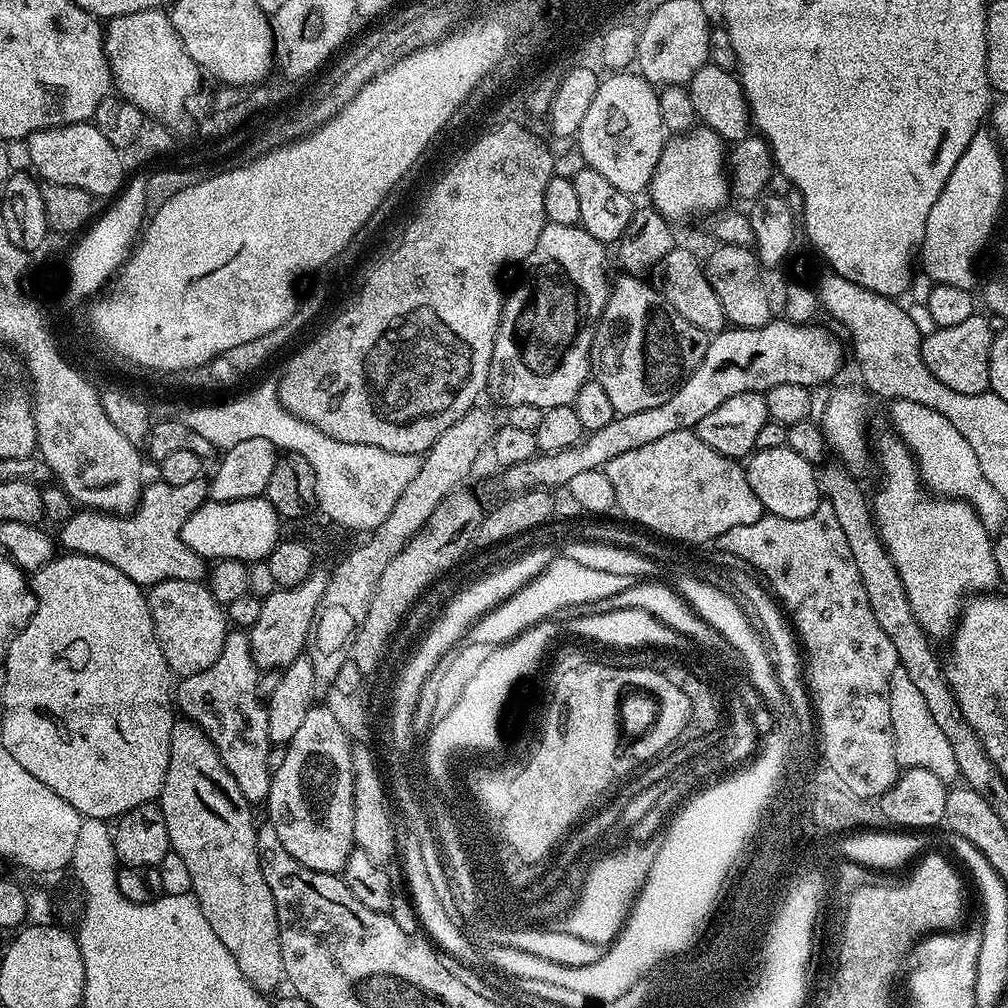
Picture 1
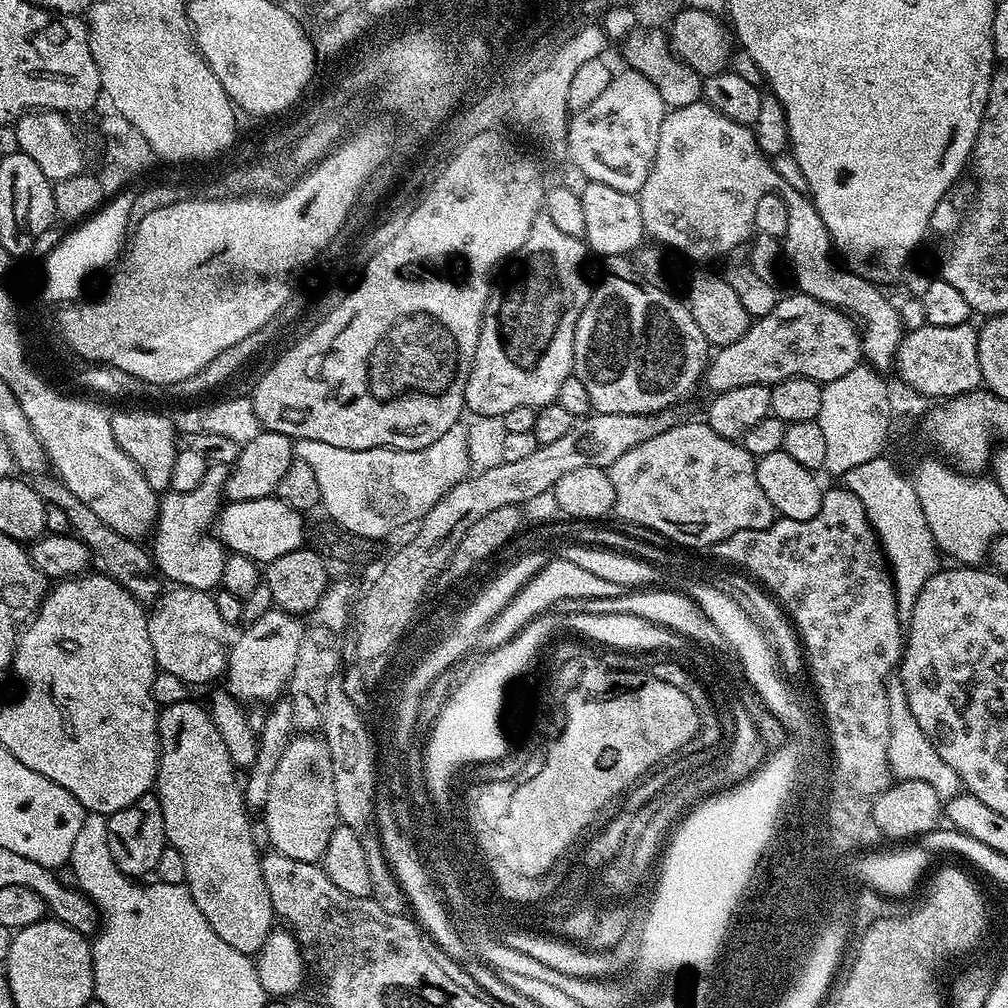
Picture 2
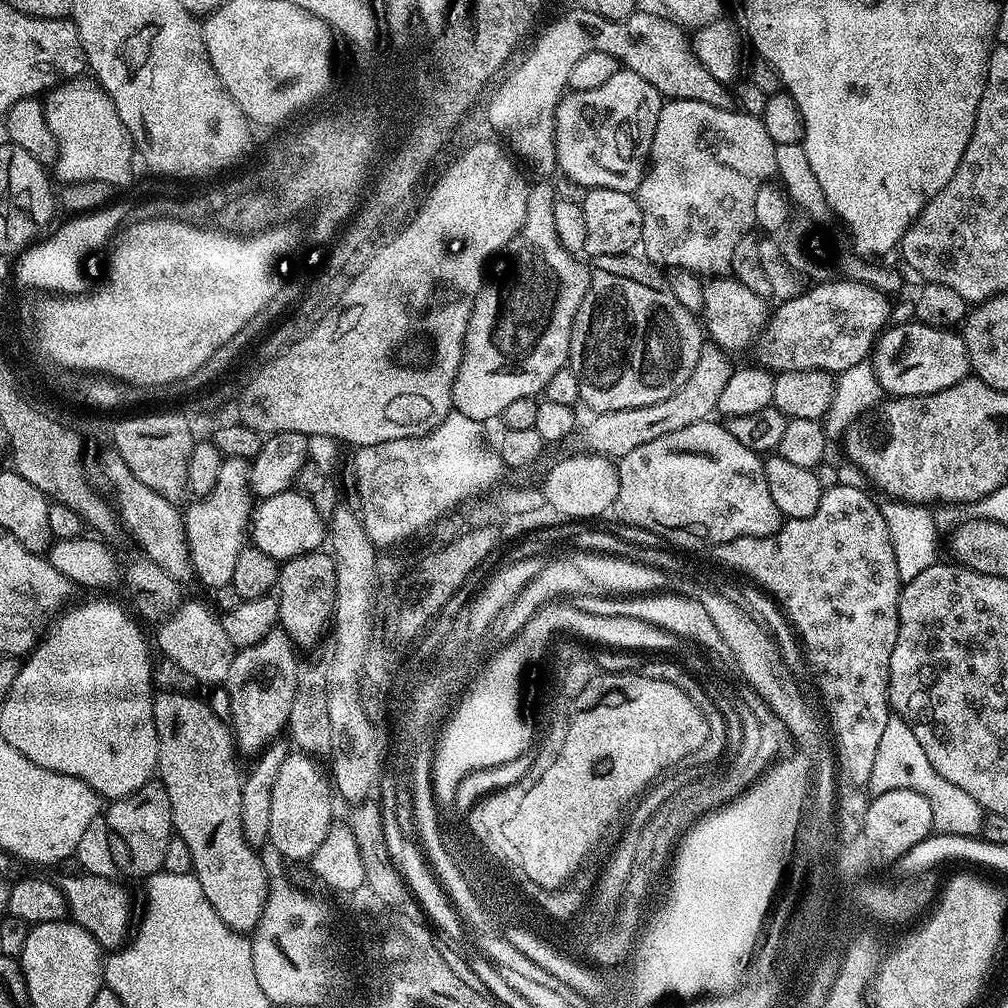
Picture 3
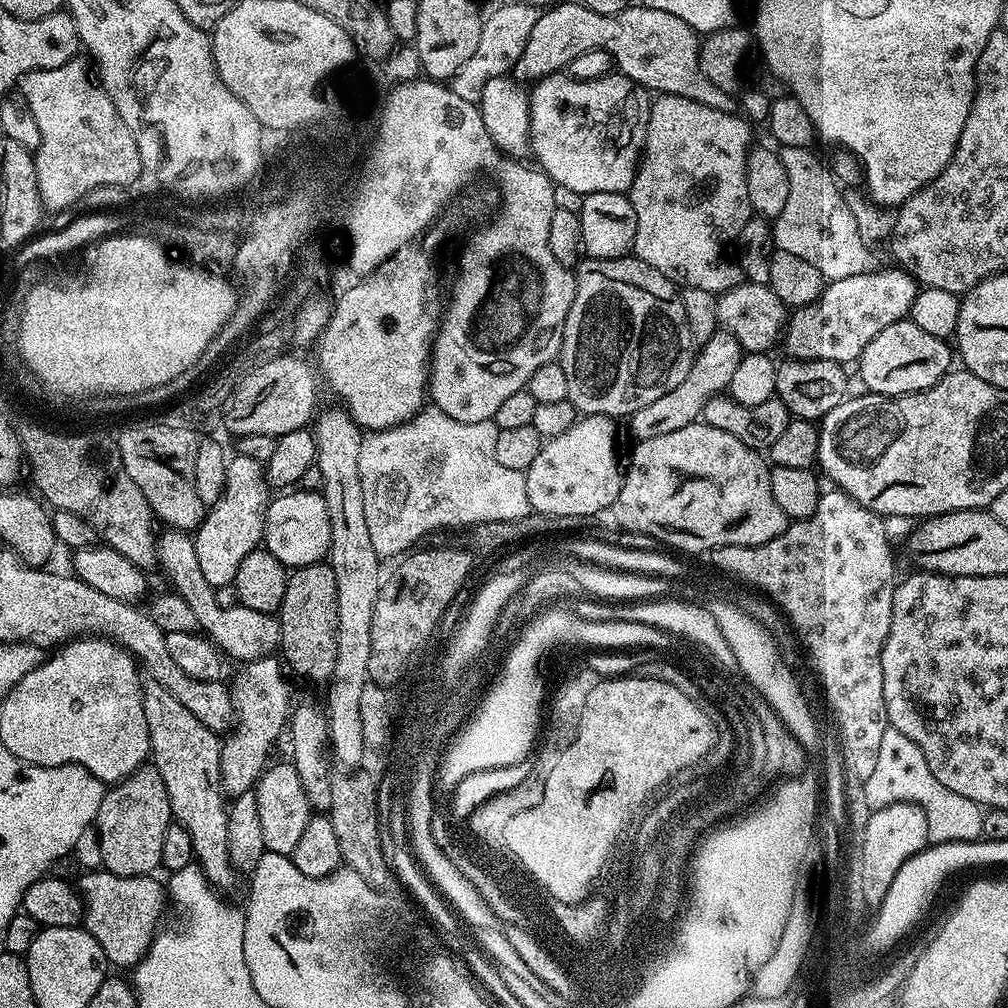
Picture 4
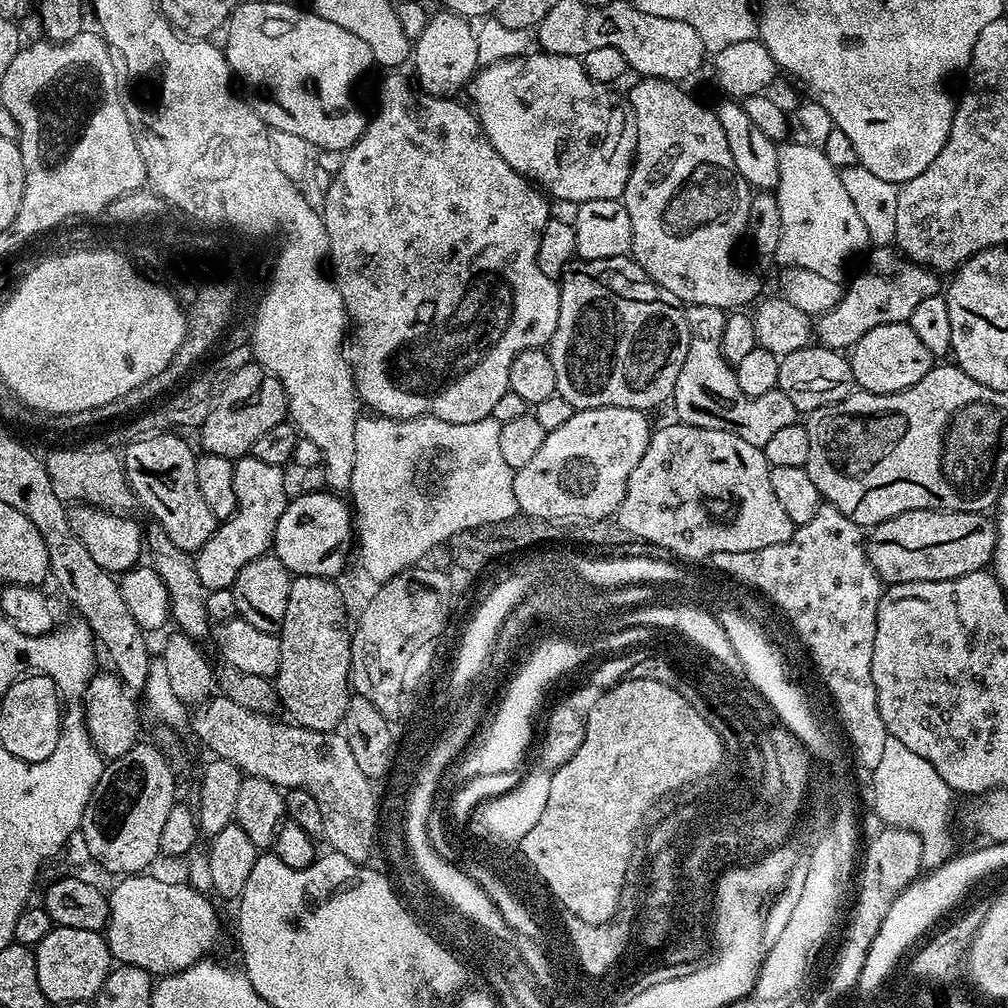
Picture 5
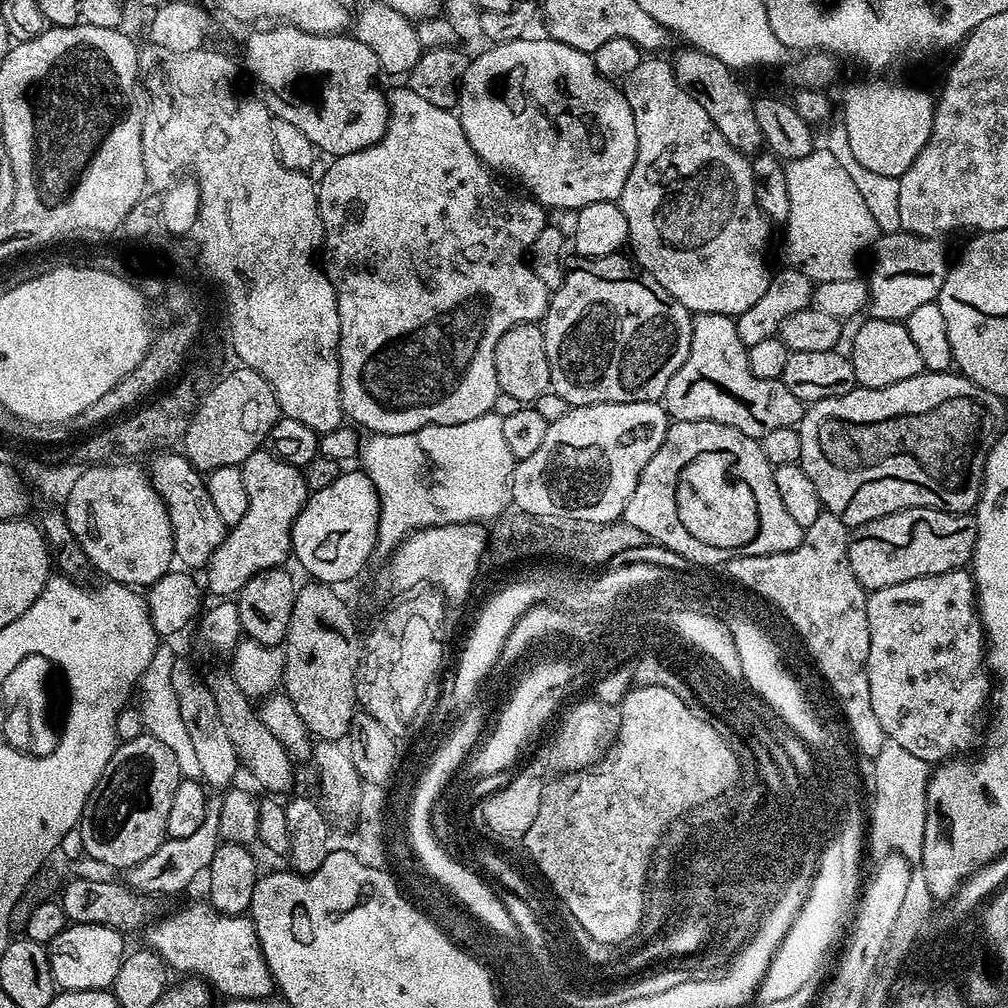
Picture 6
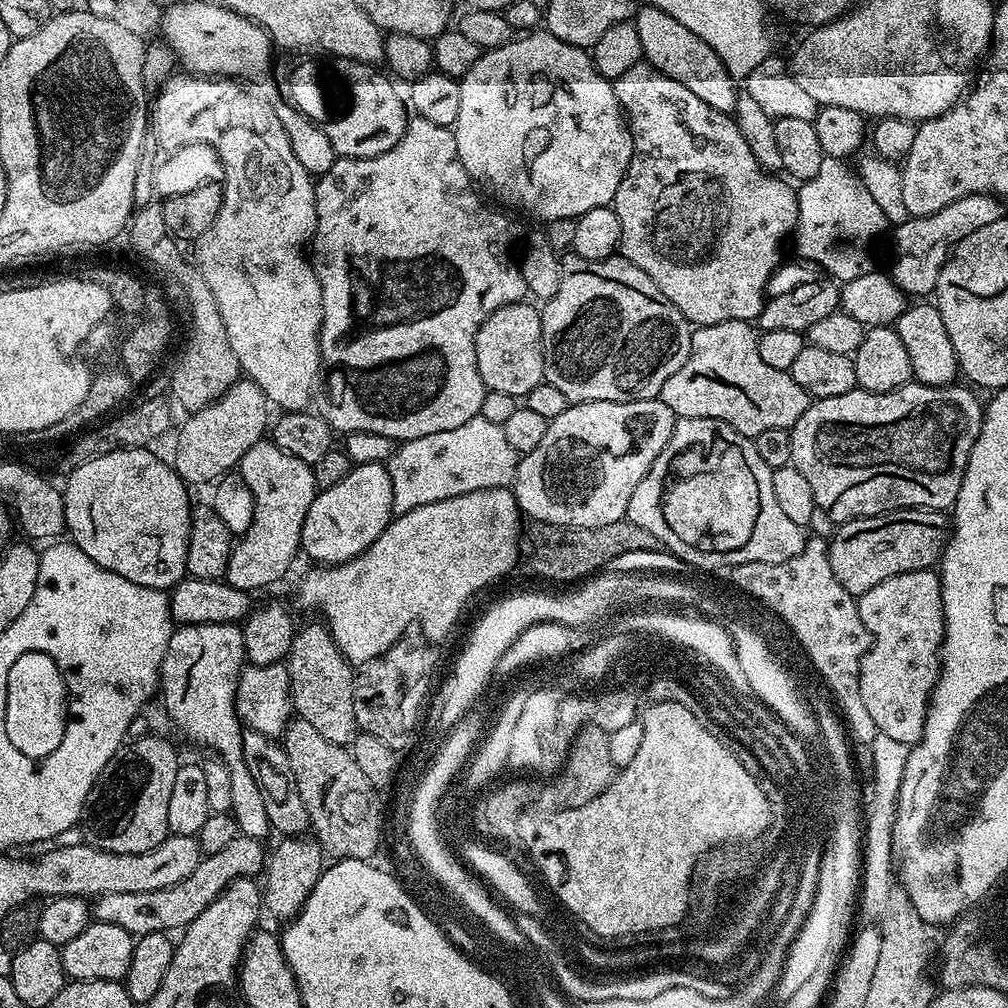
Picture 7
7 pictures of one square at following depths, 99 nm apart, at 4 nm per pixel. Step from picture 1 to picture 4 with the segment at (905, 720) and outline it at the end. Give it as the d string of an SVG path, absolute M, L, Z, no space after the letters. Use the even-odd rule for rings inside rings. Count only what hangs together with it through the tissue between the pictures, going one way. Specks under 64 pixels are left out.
M889 726L886 734L882 734L878 766L874 766L874 774L865 779L864 788L865 798L873 809L891 804L917 804L928 819L929 841L970 844L985 835L986 816L983 816L985 813L981 805L970 802L970 798L962 798L962 794L954 794L954 790L946 790L946 786L942 786L942 782L930 774L930 766L926 766L922 750L918 750L918 746L914 746L906 734L894 727Z

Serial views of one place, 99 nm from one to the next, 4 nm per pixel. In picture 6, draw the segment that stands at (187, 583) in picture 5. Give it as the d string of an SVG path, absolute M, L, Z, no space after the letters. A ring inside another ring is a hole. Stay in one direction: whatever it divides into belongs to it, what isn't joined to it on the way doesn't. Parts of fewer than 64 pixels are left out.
M227 667L212 669L208 676L205 675L204 680L208 689L214 694L214 706L218 706L218 718L222 718L222 726L226 726L226 734L230 734L230 742L234 742L236 757L240 759L243 771L245 773L248 771L268 791L265 793L280 794L276 792L288 791L291 793L293 757L288 749L268 731L262 718L259 717L253 697L238 690L238 682L234 682L232 673Z

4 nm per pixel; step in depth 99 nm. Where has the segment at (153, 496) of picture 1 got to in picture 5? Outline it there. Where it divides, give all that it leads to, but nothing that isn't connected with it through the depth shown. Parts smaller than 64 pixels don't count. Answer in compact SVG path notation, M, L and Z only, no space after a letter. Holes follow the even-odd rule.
M250 454L239 457L235 465L234 514L219 521L206 546L195 553L198 578L202 578L202 586L209 592L231 588L234 578L238 578L246 562L254 562L254 558L269 555L276 538L278 518L282 518L282 510L286 510L290 499L288 484L284 481L284 468L270 466L270 462L262 462Z

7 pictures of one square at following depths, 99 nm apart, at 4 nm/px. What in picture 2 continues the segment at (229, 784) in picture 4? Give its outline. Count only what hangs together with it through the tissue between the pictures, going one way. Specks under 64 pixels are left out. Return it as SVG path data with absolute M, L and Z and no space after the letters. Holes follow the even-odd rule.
M269 610L263 615L253 619L252 624L240 637L231 641L228 649L228 667L226 669L227 691L231 692L237 700L249 702L253 700L256 704L267 705L275 702L285 695L288 684L294 674L294 662L298 662L298 642L304 633L304 624L301 617L291 616L289 612Z

